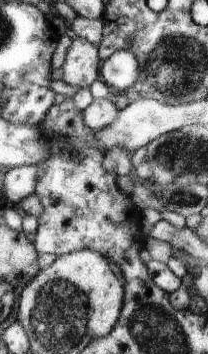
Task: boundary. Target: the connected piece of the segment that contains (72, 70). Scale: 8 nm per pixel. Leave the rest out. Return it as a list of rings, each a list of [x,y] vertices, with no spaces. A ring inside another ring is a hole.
[[[74,37],[72,45],[66,51],[61,79],[78,89],[88,88],[100,77],[101,63],[98,46],[92,45],[86,39]]]

